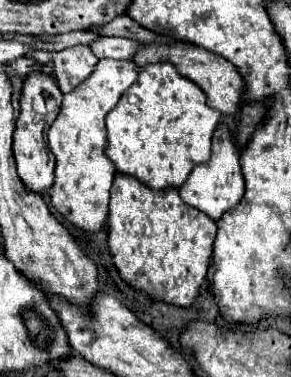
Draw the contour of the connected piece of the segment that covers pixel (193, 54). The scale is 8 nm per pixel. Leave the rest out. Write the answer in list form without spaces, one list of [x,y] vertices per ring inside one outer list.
[[[143,44],[143,48],[133,58],[133,62],[139,68],[145,66],[145,64],[149,64],[149,62],[159,62],[159,60],[173,62],[177,66],[177,70],[185,78],[193,80],[207,94],[209,106],[217,108],[221,114],[229,114],[229,116],[239,114],[239,106],[243,102],[243,94],[245,94],[247,86],[245,86],[241,74],[237,72],[237,68],[229,60],[225,60],[225,58],[213,54],[213,52],[207,52],[205,48],[187,46],[187,44],[169,44],[169,46],[163,46],[163,44],[159,44],[159,46],[155,46],[155,44]]]

